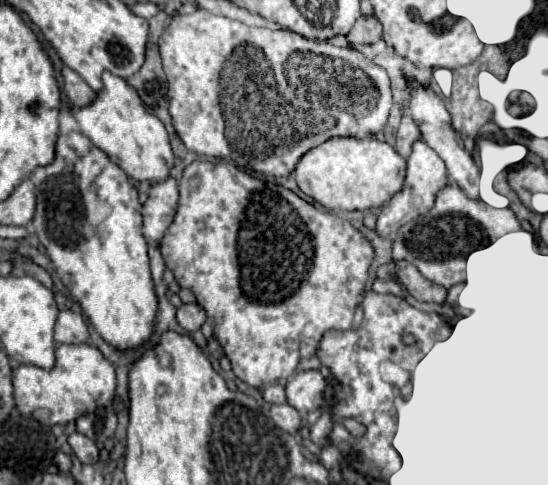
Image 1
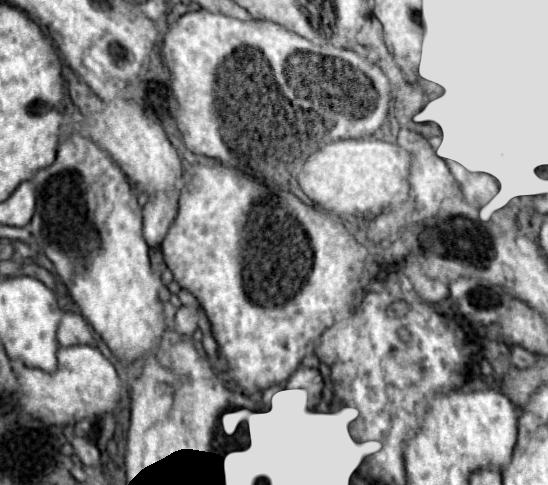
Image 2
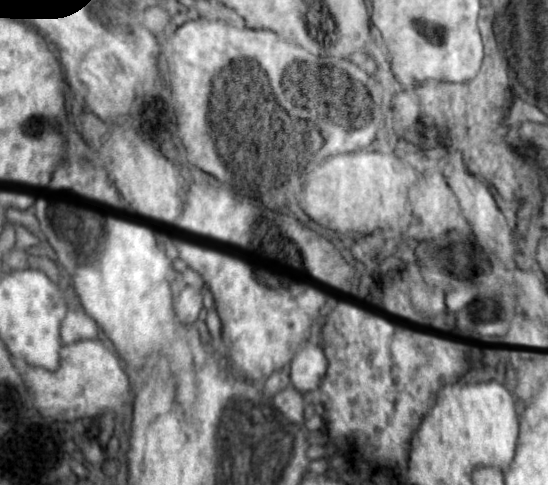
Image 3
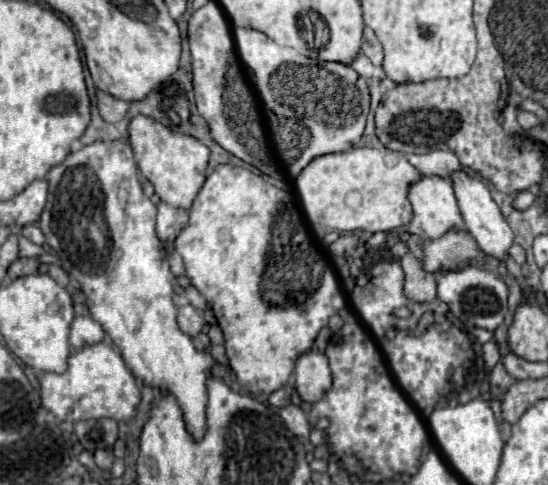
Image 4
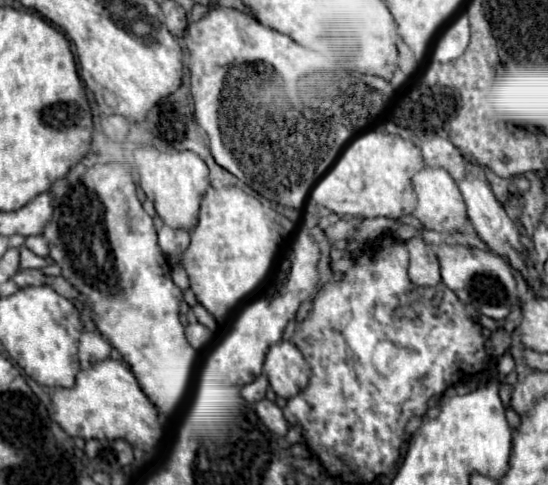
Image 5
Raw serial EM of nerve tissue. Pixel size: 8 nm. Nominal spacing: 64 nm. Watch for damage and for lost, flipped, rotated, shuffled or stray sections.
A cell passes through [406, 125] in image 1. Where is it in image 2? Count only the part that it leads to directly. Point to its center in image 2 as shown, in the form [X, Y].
[410, 141]

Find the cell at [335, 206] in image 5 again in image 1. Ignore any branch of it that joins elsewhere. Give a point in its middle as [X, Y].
[343, 174]

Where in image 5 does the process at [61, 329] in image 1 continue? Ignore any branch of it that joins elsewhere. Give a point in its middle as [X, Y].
[94, 349]

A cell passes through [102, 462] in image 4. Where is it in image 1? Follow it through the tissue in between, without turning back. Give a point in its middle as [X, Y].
[88, 453]

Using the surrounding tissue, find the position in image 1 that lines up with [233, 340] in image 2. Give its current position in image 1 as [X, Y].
[233, 340]

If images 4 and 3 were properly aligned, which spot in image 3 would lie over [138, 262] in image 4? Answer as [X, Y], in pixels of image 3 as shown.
[134, 249]

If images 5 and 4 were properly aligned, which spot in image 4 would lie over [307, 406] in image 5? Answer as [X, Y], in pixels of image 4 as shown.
[329, 408]

